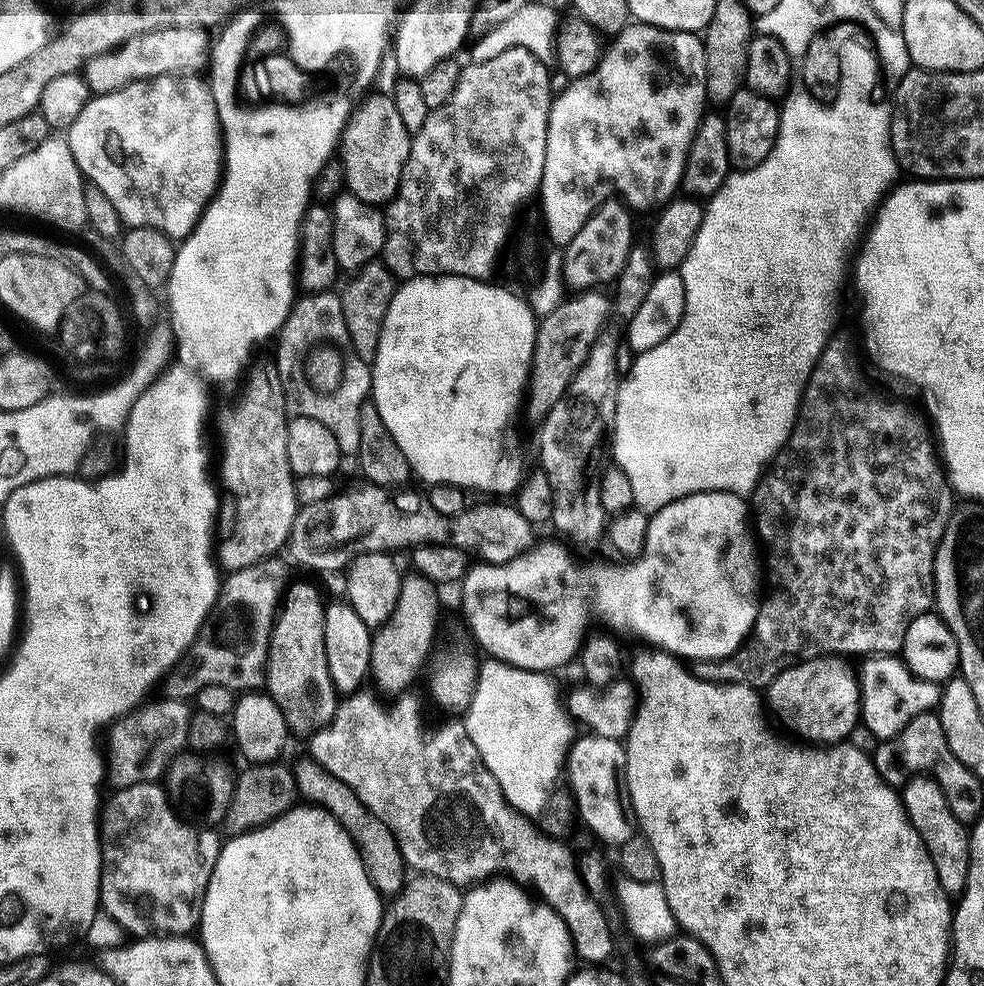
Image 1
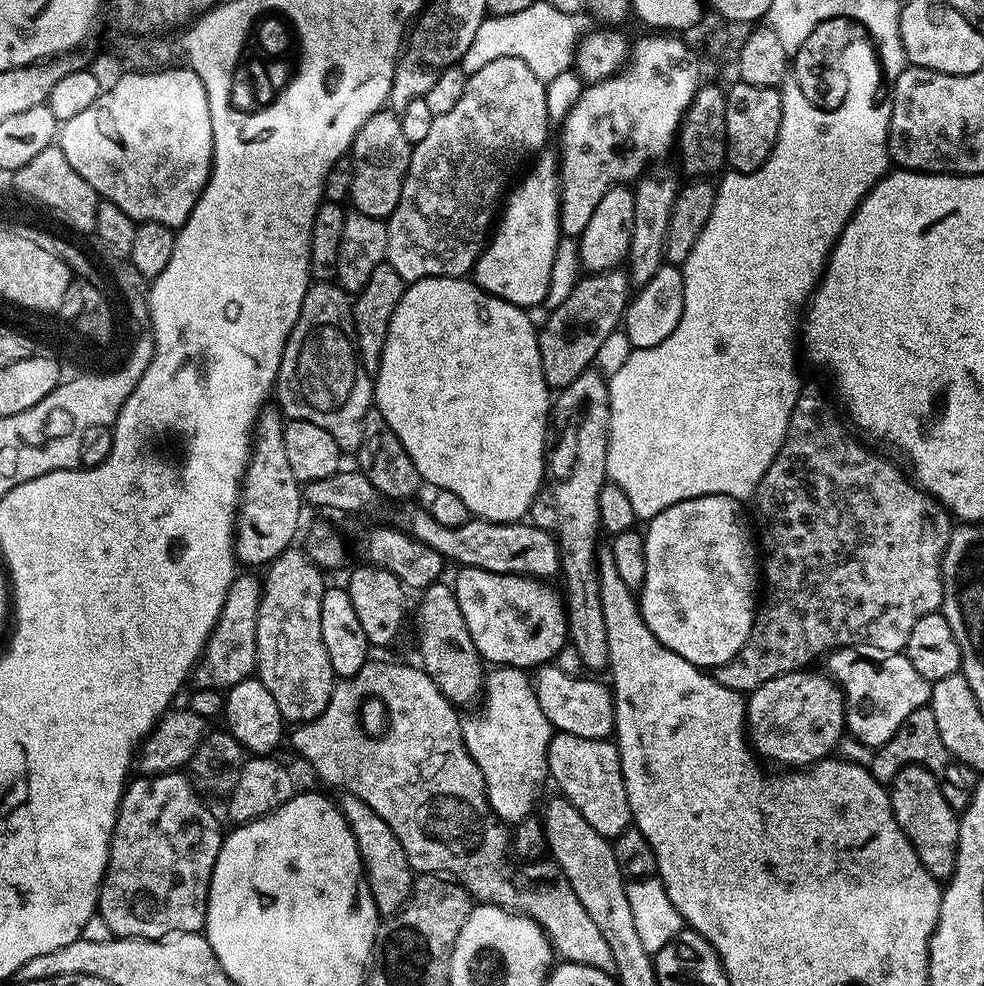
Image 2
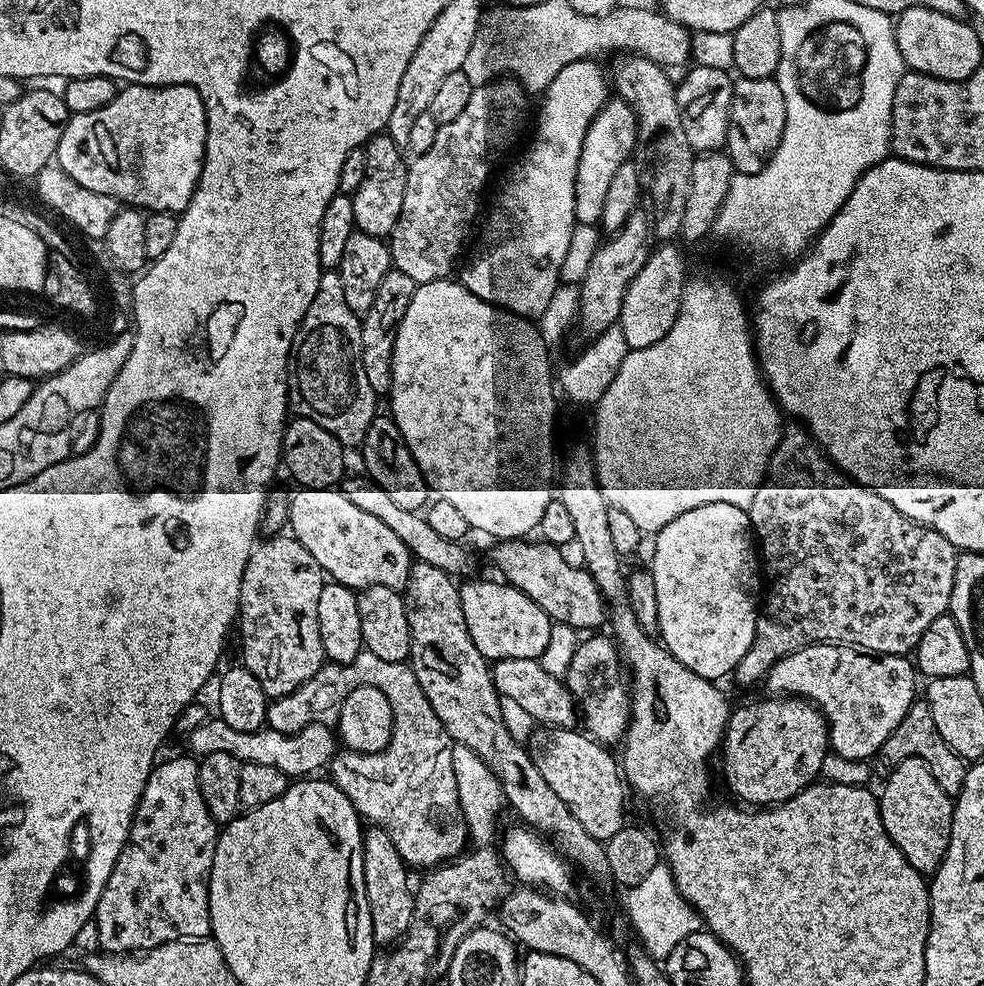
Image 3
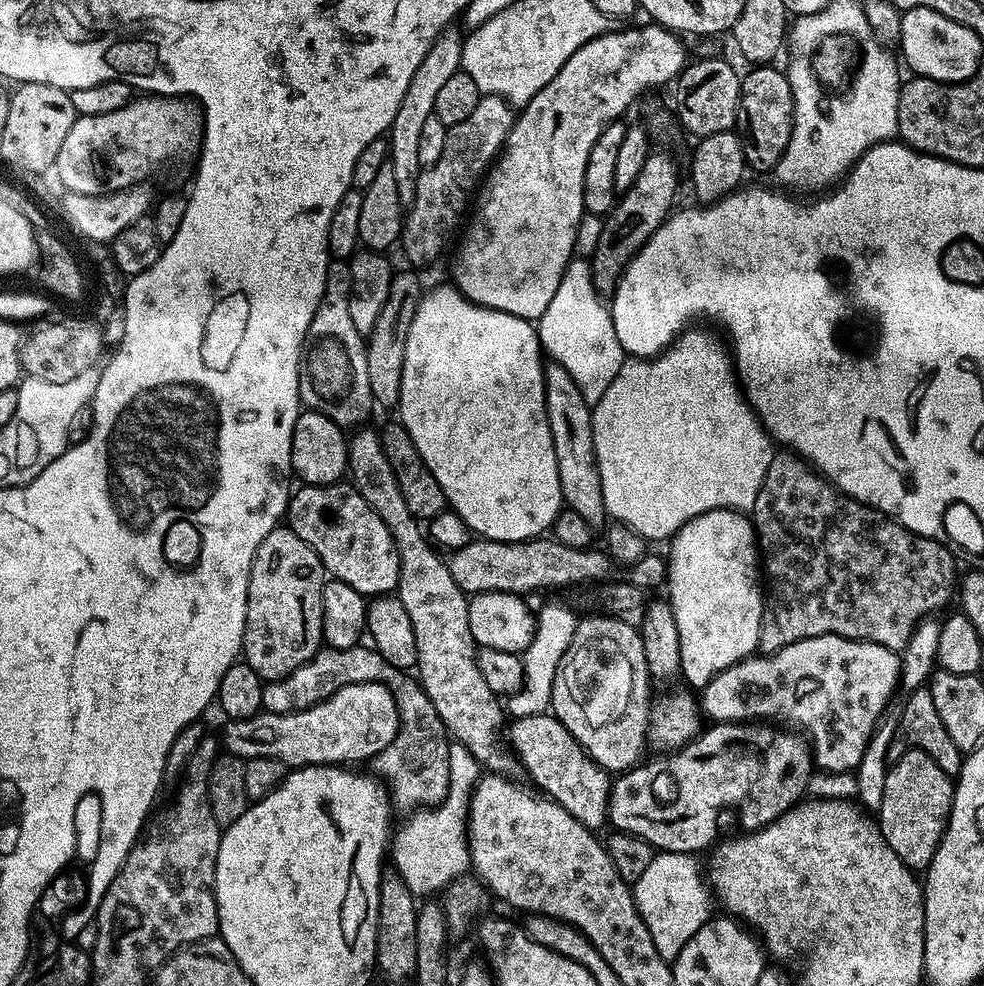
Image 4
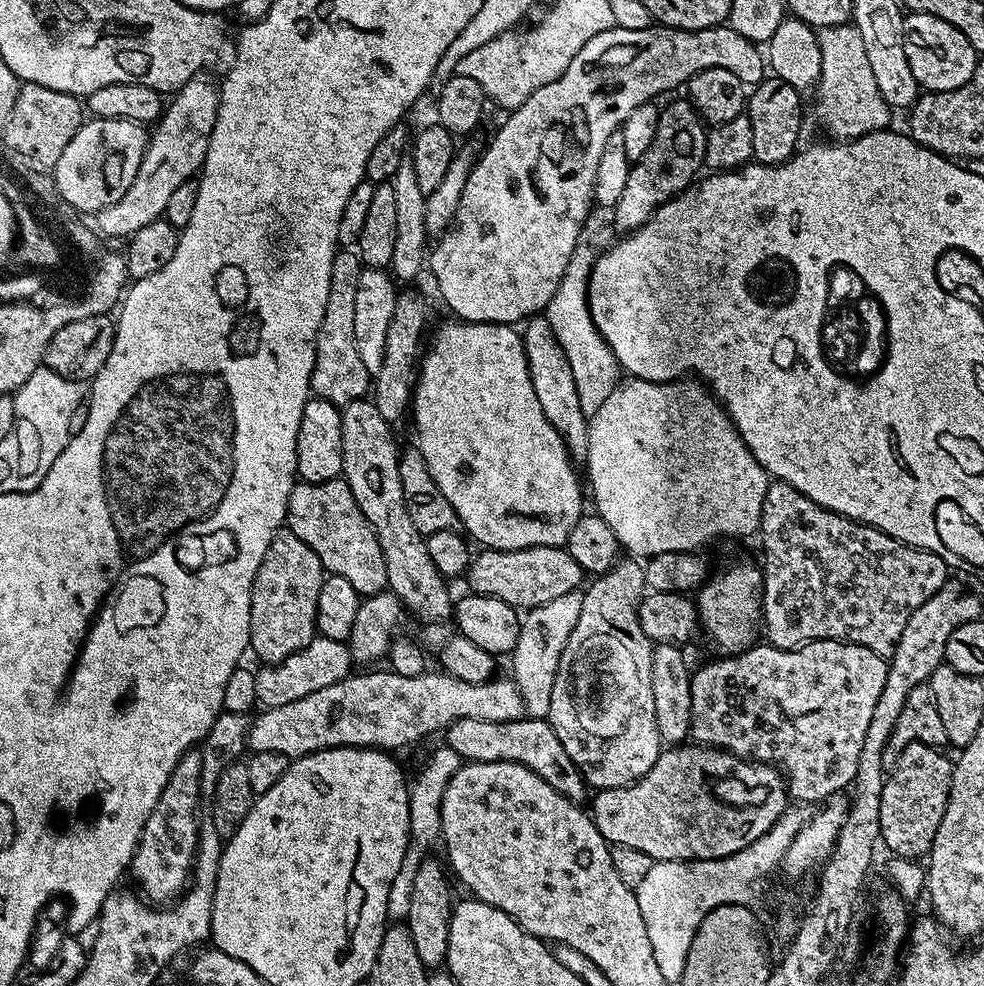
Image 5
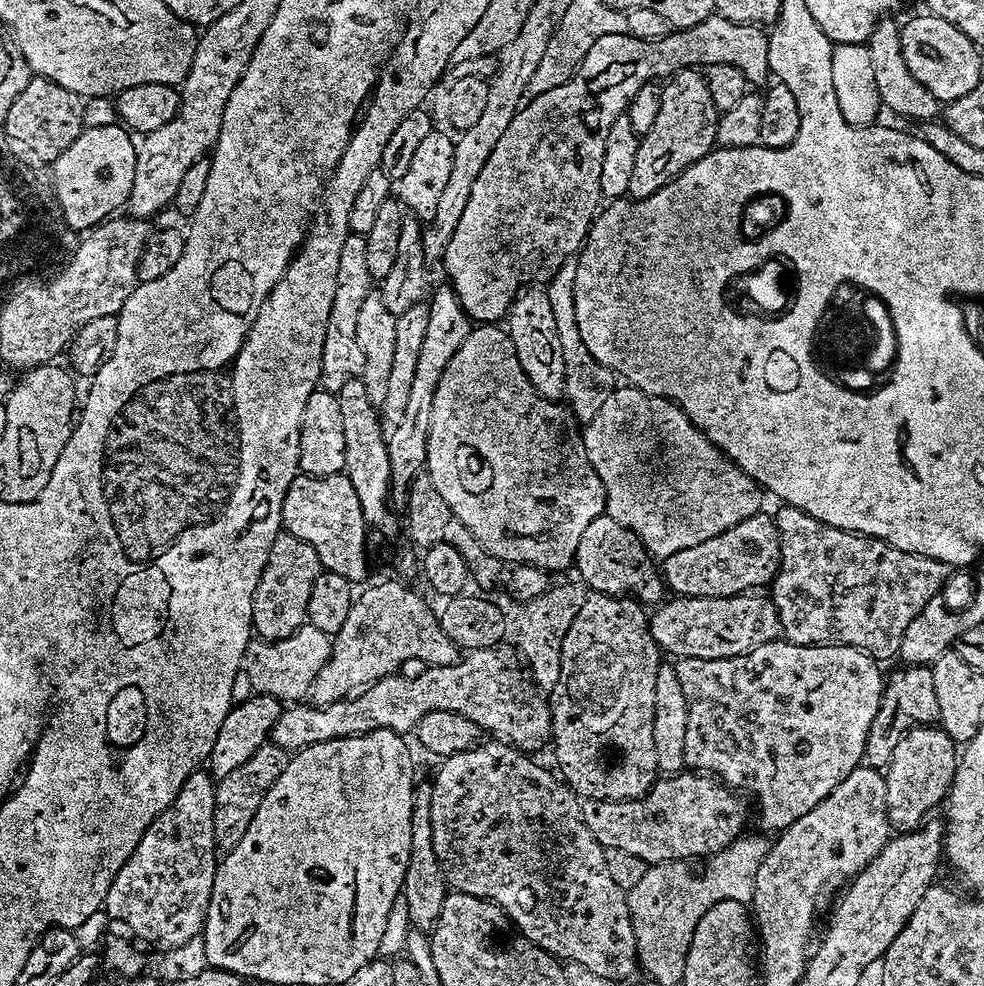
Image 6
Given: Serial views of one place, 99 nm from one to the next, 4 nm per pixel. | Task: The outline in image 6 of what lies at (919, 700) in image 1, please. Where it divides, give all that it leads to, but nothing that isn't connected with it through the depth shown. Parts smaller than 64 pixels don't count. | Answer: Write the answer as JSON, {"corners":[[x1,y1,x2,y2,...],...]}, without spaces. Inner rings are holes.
{"corners":[[783,638,766,646,758,646,758,650,750,650,734,658,707,660,681,656,675,661,674,667,678,674,678,682,682,682,682,694,686,694,688,711,685,765,701,774,711,774,733,790,749,792,756,799,756,808,760,811,760,824,765,828,761,829,768,834,779,834,794,822,798,822,802,814,810,814,810,810,814,810,814,806,818,806,818,802,822,802,822,798,826,798,830,790,834,790,834,786,838,786,838,782,846,778,846,774,861,767,866,734,870,730,870,722,874,722,874,714,878,714,878,706,886,683,885,677,883,675,880,677,881,665,862,650,841,644,790,644]]}

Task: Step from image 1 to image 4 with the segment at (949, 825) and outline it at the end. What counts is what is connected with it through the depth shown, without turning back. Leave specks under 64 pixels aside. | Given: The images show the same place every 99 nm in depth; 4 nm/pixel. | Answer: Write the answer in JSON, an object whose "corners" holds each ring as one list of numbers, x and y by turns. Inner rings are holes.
{"corners":[[917,748,903,752,889,767,886,794,882,794,882,806,878,809,878,823,884,841,898,858,902,858,906,867,924,870,934,858,950,818,953,787,953,777,947,776,930,754]]}

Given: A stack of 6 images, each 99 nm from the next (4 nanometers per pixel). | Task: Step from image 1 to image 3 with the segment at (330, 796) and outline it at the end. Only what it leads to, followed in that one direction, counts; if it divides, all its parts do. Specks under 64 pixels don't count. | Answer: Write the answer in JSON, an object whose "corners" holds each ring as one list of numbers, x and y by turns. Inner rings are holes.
{"corners":[[365,827,362,874,366,886,366,902,370,906,372,939,377,945,392,946,407,934,415,908,414,884,408,881,408,872,409,865,398,854,398,846,390,842,390,834,386,834,384,828]]}

